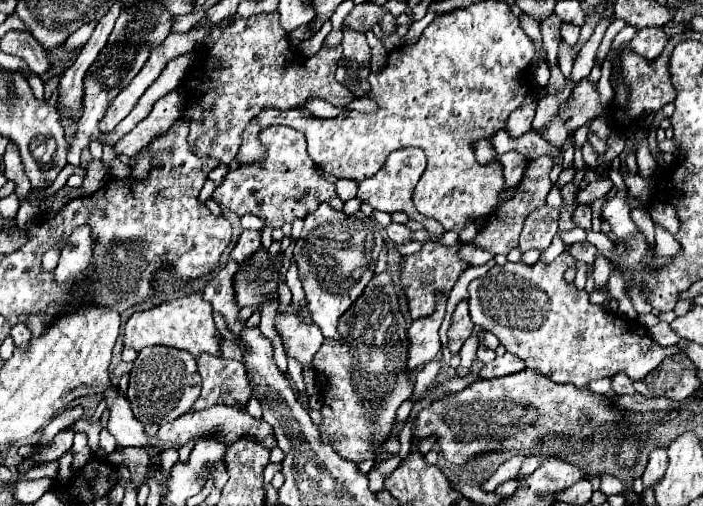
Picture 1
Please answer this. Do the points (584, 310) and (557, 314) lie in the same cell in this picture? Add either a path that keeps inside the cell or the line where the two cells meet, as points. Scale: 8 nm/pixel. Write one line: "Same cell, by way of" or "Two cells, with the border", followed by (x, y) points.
Same cell, by way of (571, 317)

